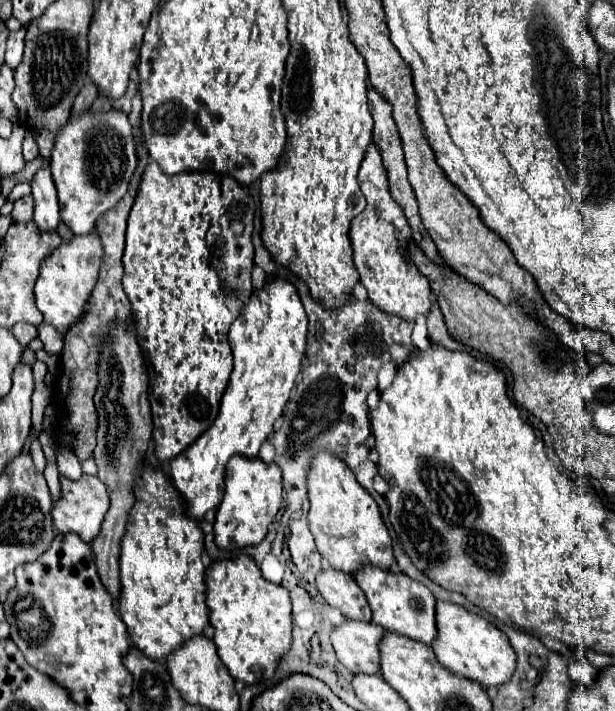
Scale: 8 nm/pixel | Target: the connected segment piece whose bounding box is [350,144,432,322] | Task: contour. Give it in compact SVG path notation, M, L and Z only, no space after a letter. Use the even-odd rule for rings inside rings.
M374 144L368 146L366 156L362 160L358 172L358 184L362 194L366 196L366 208L360 212L350 226L350 240L354 248L354 266L360 274L360 282L368 290L370 302L392 316L402 320L416 320L416 316L428 316L432 308L432 292L428 278L418 272L414 262L408 256L408 242L412 240L410 226L404 218L402 208L392 200L388 192L388 178L382 166L378 148Z

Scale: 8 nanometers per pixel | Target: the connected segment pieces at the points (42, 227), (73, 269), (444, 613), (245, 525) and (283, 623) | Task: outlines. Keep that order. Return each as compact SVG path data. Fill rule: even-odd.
M38 170L32 180L34 196L34 222L38 232L54 232L60 224L60 206L56 198L56 186L52 182L50 170Z
M92 232L88 236L74 236L74 240L68 244L60 244L44 260L40 276L36 280L34 296L36 306L42 312L46 324L52 324L58 332L66 332L84 314L84 306L98 280L100 258L102 258L102 244L98 236Z
M436 602L436 622L438 622L438 638L436 644L432 644L432 648L436 652L438 662L446 670L472 682L478 682L484 690L498 688L500 684L508 682L508 678L516 670L516 652L508 644L504 632L500 632L488 620L452 602Z
M232 456L226 468L224 500L218 506L214 518L216 546L224 552L234 552L246 546L260 544L268 532L268 524L280 510L280 502L282 502L282 474L274 462L264 464L260 458L244 460L240 456Z
M242 554L234 560L220 560L208 568L206 604L210 608L210 624L214 626L214 644L230 676L246 686L270 680L292 644L288 590L264 580L254 560Z

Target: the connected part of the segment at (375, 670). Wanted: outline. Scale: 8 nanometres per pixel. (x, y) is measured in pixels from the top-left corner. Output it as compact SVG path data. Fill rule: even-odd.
M346 620L334 628L330 640L338 660L352 674L380 674L380 640L384 628L378 624L364 624Z

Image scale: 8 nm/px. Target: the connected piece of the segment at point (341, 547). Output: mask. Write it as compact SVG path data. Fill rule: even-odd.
M318 452L314 456L308 472L308 496L310 532L316 538L318 552L330 562L332 568L350 576L368 564L390 570L390 564L394 564L392 540L380 518L378 504L358 484L342 460L336 460L336 456L328 452Z

